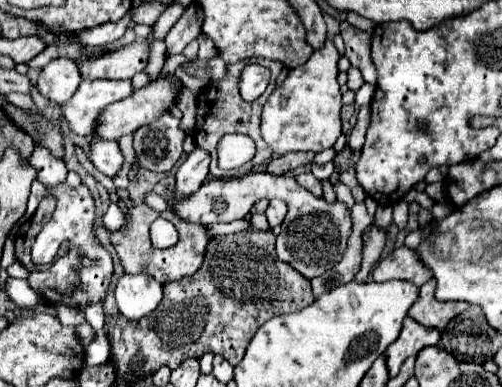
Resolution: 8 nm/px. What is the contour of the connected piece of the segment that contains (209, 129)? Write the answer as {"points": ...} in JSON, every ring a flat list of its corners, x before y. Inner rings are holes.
{"points":[[249,59,249,61,239,61,237,65,229,65,229,67,227,67,227,69,229,69,227,79,219,81,219,83,207,85,205,91,201,93,201,97,197,99,197,123,195,123,193,135,195,135,195,143,197,143,197,145,201,145,203,149,209,149,209,153,215,155,215,163,211,165,211,175,213,175,213,177,245,175,245,171,221,171,219,165,217,165,217,145,219,145,221,137,227,135,227,133,245,133,245,135,249,135,249,137,255,141,257,153,255,153,255,159,253,159,253,167,257,167,257,165,267,165,267,163,271,161,271,155,273,155,273,153,271,153,271,149,265,145,265,141,261,139,259,123,261,123,263,101,267,101,267,97,271,95,271,91,276,88,276,79,286,66,280,61,268,60,268,64,265,63,267,63,267,59,261,59,261,61],[251,63,259,63,259,65,263,65,263,67,270,71,269,87,267,87,263,95,255,99,255,101,243,101,243,99,241,99,241,93,239,93,239,77,241,77,241,71,243,71,247,65,251,65]]}

